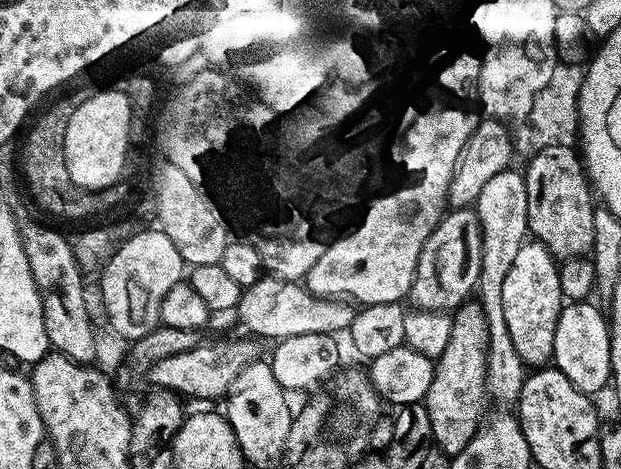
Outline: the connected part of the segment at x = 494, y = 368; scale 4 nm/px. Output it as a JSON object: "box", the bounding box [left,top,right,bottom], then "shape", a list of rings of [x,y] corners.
{"box":[475,167,529,405],"shape":[[[516,167],[504,168],[495,178],[487,181],[487,186],[479,190],[479,198],[475,201],[475,211],[481,223],[481,269],[479,270],[479,282],[475,289],[479,297],[479,303],[487,318],[487,334],[489,345],[485,351],[485,381],[489,391],[490,401],[494,405],[516,405],[521,396],[521,387],[527,375],[527,366],[519,358],[515,346],[511,342],[511,334],[507,330],[507,318],[503,318],[503,281],[507,279],[507,270],[511,270],[511,262],[515,262],[515,254],[519,254],[519,246],[525,244],[529,236],[529,223],[527,222],[527,186],[525,185],[525,173]]]}

